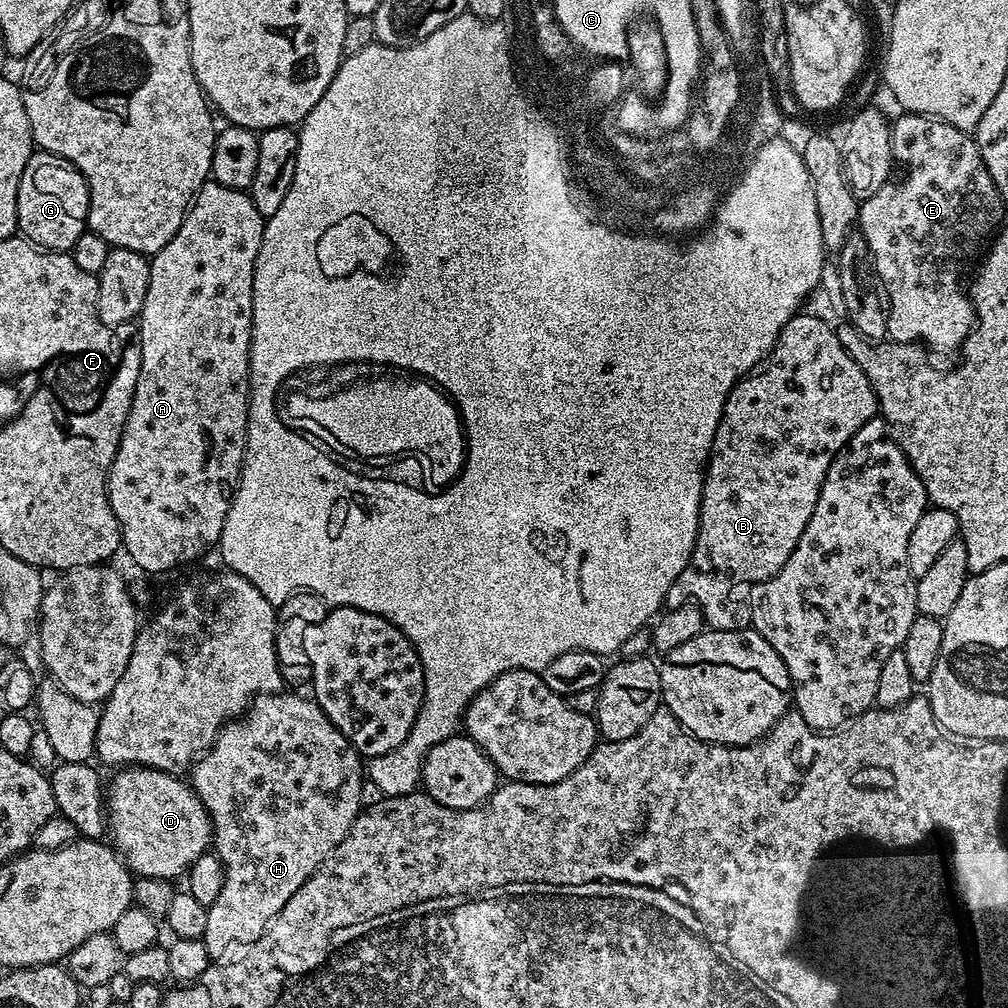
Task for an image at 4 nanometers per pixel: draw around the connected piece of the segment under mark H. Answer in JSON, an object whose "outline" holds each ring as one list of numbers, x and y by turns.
{"outline":[[288,691,265,692,256,696,252,700,252,703,248,705,243,715,233,719,220,729,220,733,217,734,216,741,212,743,211,748,190,769,190,777,192,776,190,787,195,792,197,798,203,802,204,808,212,818,211,847,214,849,216,857,220,859,220,864,224,868,222,890,218,890,218,898,214,898,214,902,208,908,206,934,203,939,209,957,212,958,223,957,220,955,231,944,236,944,239,940,251,942,258,939,268,929,268,925,272,923,274,917,280,913,282,906,286,906,286,902,290,902,290,898,296,891,315,874,316,867,336,849,338,842,342,842,342,838,346,838,350,826,356,821,356,817,362,811,360,795,363,794,364,788,366,789,366,768,362,763,360,753,336,729,334,722,330,722,330,718,320,709,315,699,309,698,307,695,305,695,306,697,295,696,294,693]]}

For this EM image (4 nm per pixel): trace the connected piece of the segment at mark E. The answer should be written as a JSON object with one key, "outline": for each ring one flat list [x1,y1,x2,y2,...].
{"outline":[[900,114,897,120,891,121,891,126,893,161,908,169,897,184,882,185,878,194,863,201,858,208,858,230,868,243,870,264,875,279,876,276,880,279,882,292,884,287,888,336,899,344,919,342,933,353,952,352,955,348,957,351,974,327,974,309,965,285,964,288,960,285,959,264,967,256,974,255,980,243,997,231,996,223,1006,202,1001,198,994,178,990,178,990,170,986,170,982,154,969,133,935,116,919,114]]}

